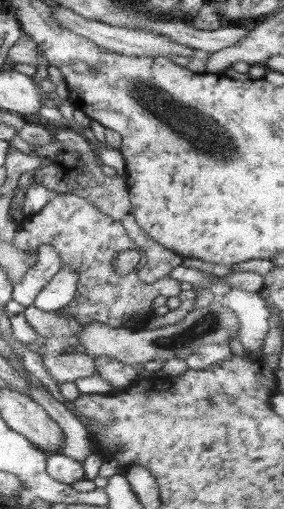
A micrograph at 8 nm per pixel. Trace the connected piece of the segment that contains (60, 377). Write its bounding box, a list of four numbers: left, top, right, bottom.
[42,351,96,383]

